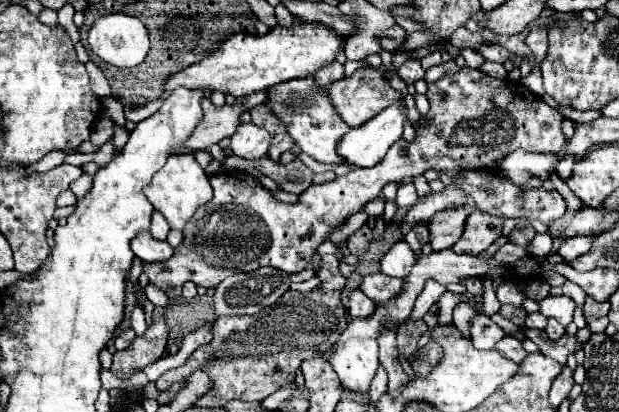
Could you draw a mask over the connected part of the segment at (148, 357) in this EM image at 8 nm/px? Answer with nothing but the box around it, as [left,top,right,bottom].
[110,308,168,378]

